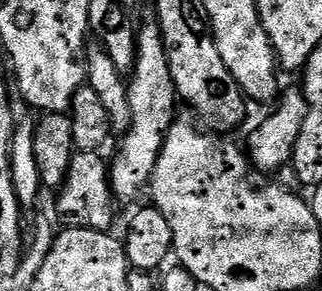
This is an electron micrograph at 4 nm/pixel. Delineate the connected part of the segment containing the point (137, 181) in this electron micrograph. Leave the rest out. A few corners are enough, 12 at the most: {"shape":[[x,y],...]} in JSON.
{"shape":[[158,21],[138,27],[116,199],[150,183],[177,95]]}

